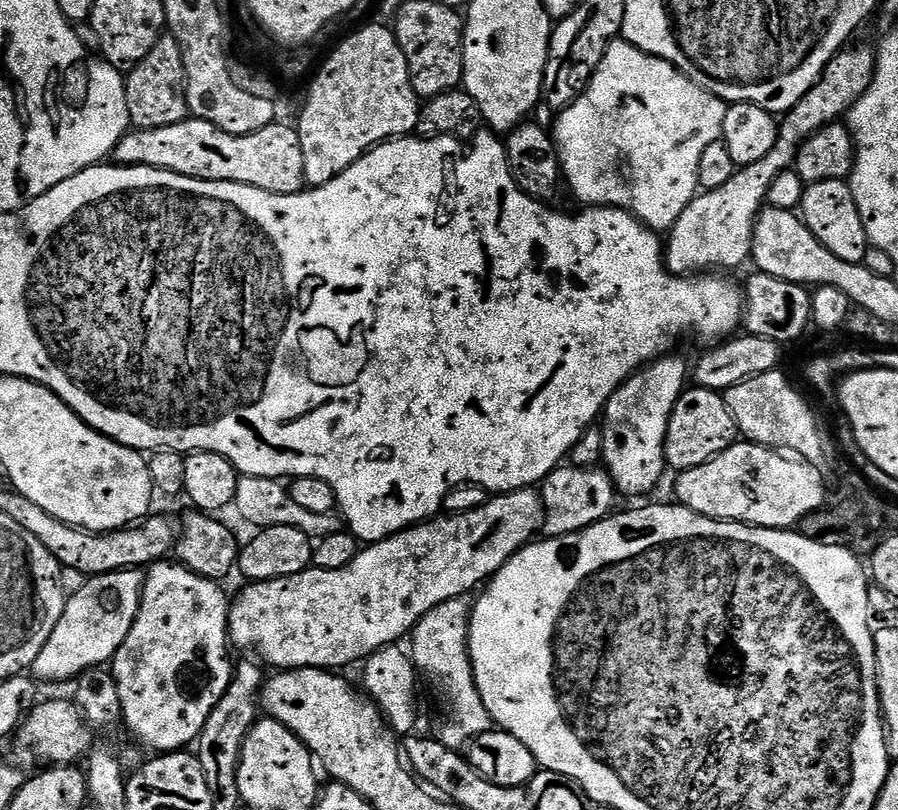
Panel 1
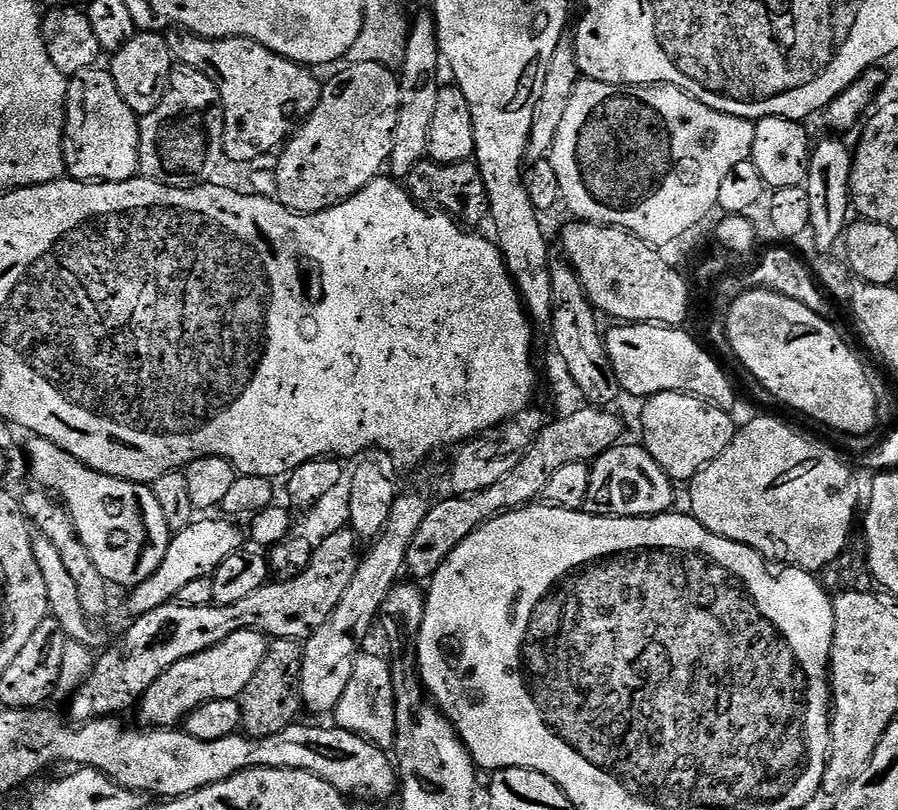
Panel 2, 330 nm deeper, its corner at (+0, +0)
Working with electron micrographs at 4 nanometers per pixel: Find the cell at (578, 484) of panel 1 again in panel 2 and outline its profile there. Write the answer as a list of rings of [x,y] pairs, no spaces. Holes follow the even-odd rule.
[[[621,442],[614,448],[597,456],[590,464],[590,488],[586,490],[586,502],[583,511],[592,516],[659,516],[661,512],[667,512],[673,507],[672,504],[673,481],[654,462],[654,458],[639,443],[627,444]]]

